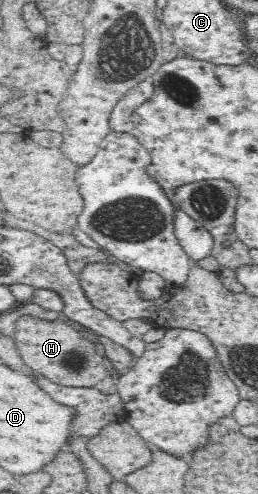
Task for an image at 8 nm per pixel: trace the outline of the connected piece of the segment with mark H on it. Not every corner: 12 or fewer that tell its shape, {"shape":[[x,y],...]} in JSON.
{"shape":[[16,323],[16,348],[34,373],[94,388],[110,373],[95,340],[66,323]]}

